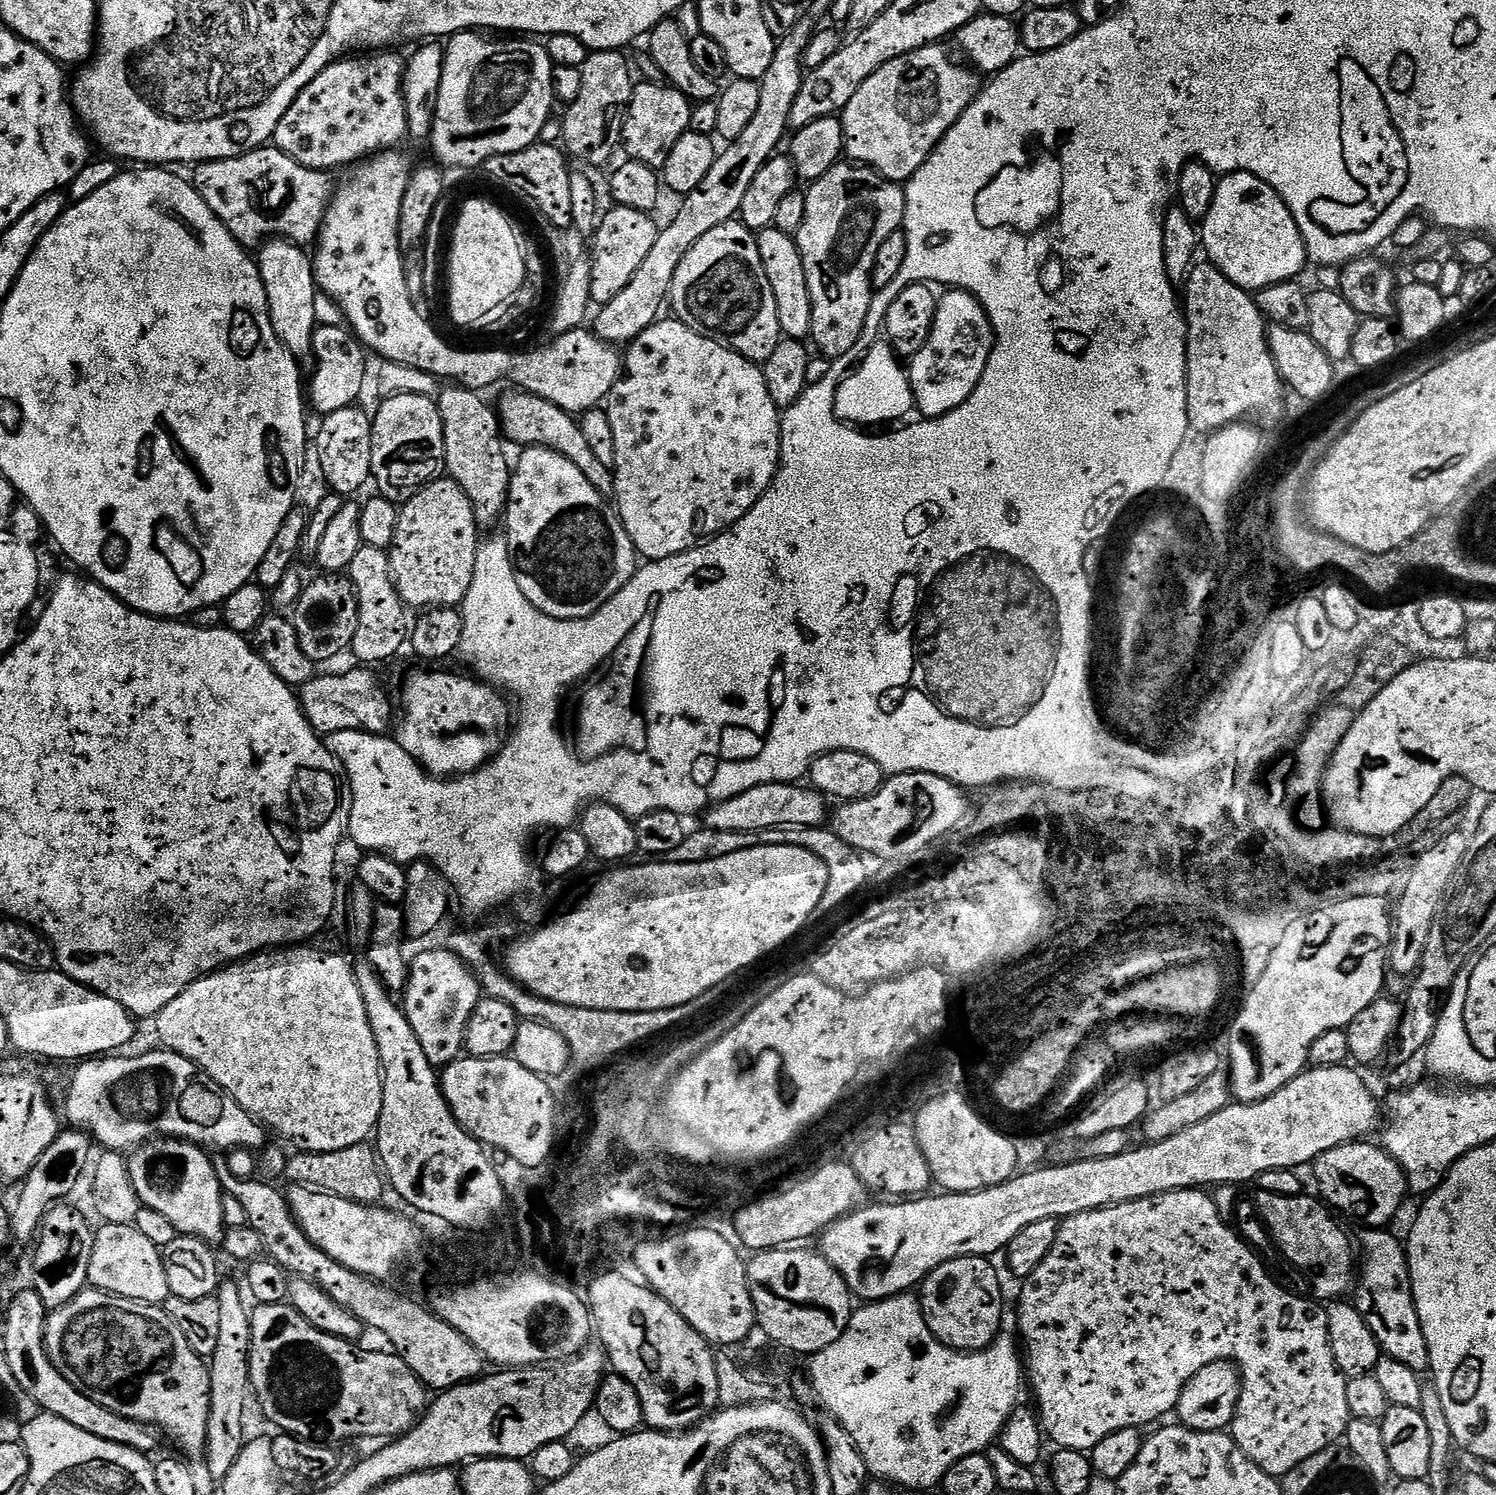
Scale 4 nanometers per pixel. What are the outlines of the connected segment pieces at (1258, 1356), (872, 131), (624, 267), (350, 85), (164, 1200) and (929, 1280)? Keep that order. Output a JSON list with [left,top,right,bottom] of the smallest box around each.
[[1020,1188,1350,1478],[842,43,978,182],[590,206,658,306],[274,50,409,172],[126,1137,226,1244],[918,1256,1004,1352]]

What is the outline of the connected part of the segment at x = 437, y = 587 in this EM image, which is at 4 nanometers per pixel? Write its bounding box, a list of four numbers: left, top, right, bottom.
[388,478,478,609]

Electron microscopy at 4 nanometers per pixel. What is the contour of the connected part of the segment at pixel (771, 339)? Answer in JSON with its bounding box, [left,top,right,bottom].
[670,218,782,362]

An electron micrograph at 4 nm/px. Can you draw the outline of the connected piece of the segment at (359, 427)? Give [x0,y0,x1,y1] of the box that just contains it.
[316,406,372,496]

